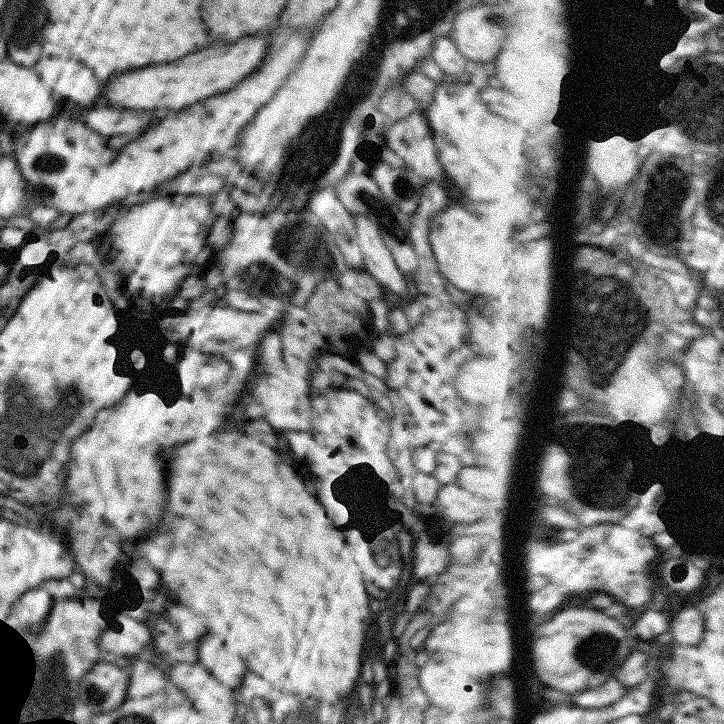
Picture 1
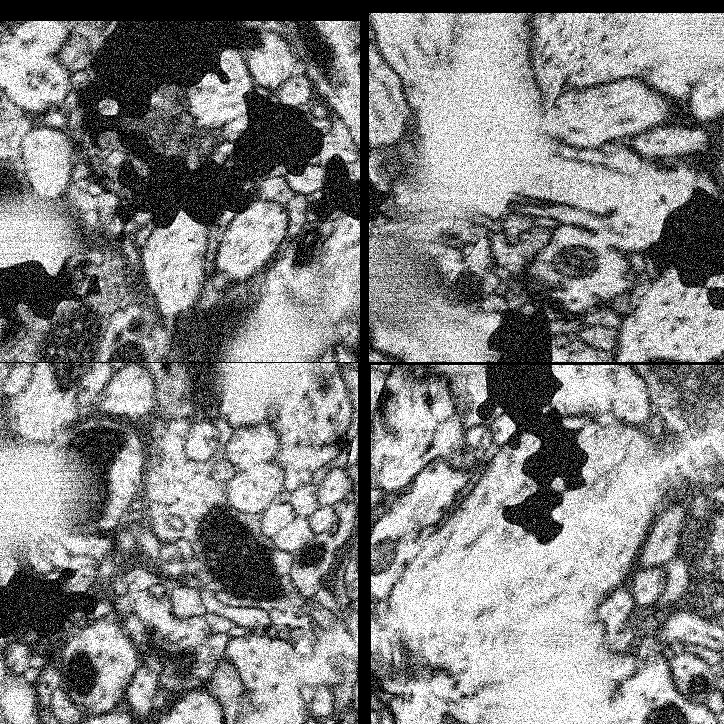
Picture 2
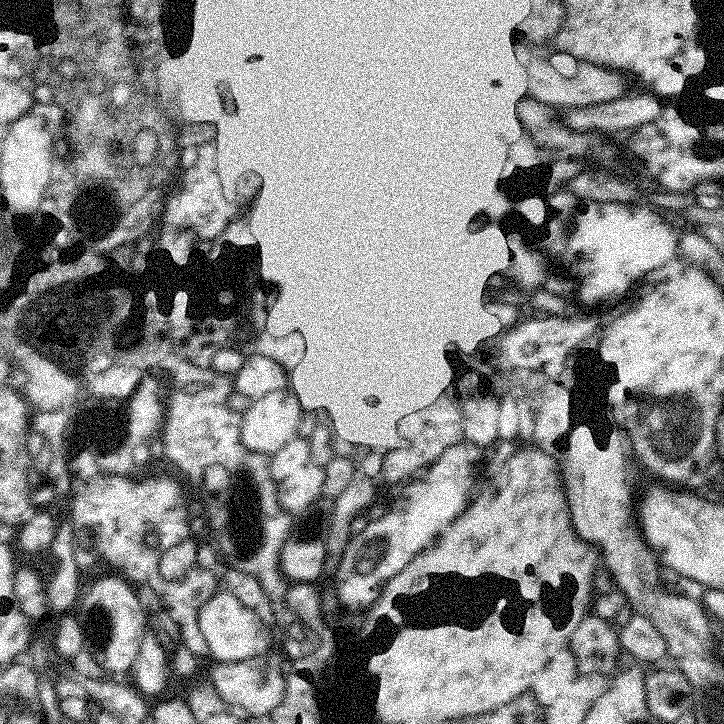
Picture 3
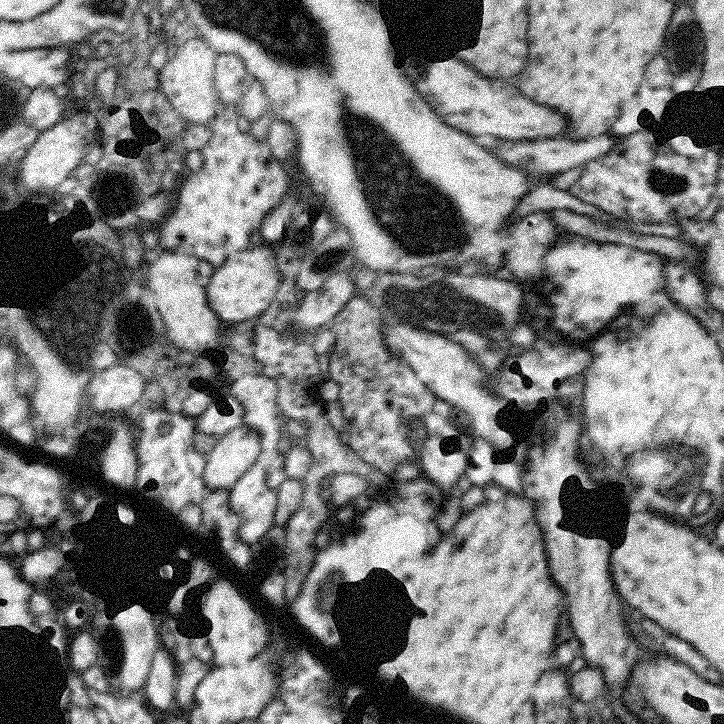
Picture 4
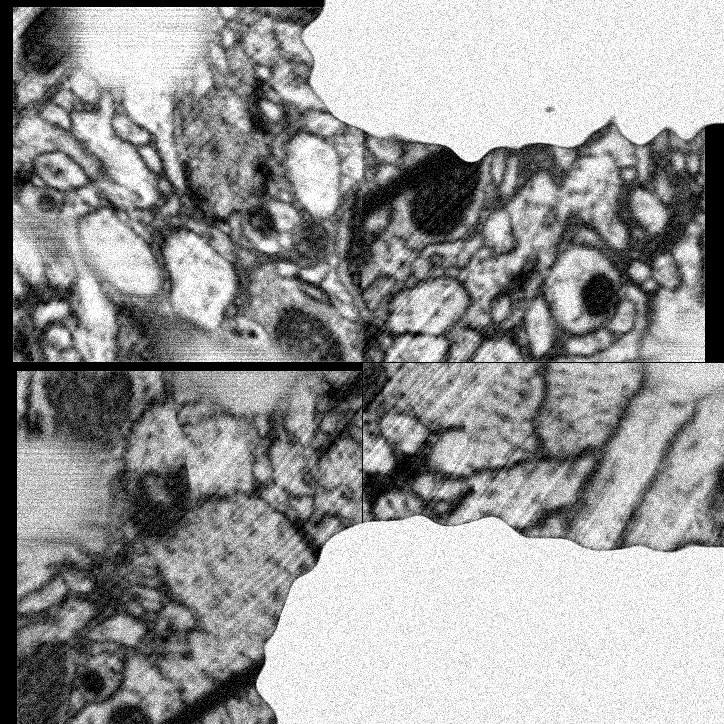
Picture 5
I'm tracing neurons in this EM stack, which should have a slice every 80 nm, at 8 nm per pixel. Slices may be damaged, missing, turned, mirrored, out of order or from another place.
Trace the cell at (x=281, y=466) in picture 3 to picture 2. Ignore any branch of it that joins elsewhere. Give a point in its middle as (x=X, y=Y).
(x=280, y=514)

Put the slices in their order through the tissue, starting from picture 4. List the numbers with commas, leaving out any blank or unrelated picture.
4, 3, 1, 5, 2

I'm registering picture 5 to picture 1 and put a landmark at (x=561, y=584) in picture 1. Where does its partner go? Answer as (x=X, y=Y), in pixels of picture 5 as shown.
(x=565, y=226)

